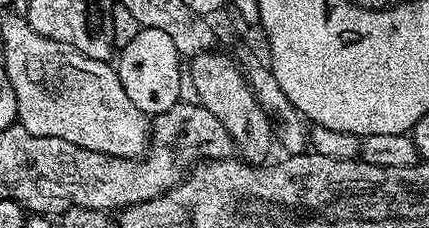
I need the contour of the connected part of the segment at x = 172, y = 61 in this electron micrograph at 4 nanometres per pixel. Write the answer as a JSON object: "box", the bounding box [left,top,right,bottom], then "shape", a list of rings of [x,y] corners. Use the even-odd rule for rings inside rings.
{"box":[118,27,182,117],"shape":[[[140,27],[136,36],[119,52],[118,70],[120,80],[126,89],[126,97],[149,117],[155,117],[164,110],[170,110],[179,100],[179,75],[182,68],[182,56],[169,34],[156,28]]]}

